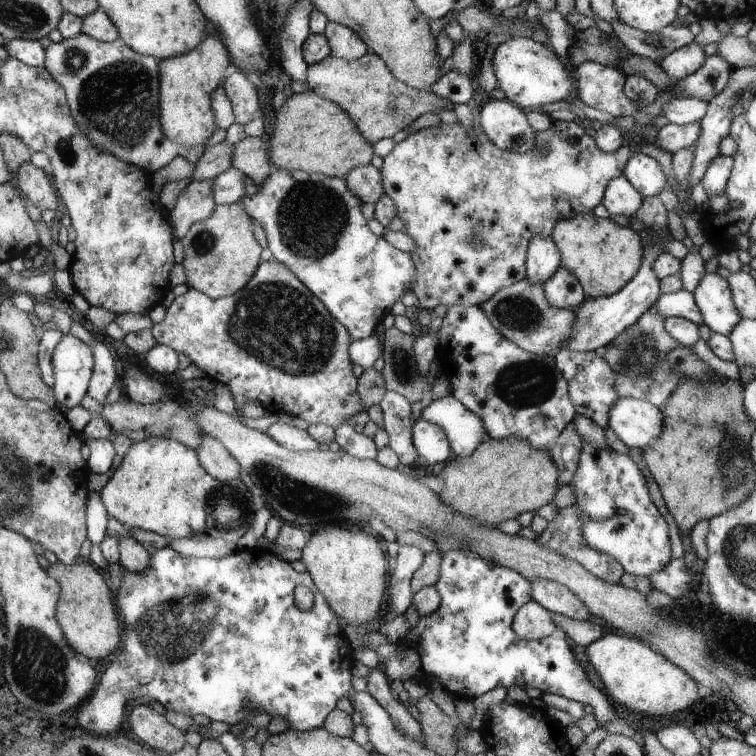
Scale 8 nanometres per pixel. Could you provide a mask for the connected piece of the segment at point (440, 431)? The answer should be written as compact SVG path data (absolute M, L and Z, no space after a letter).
M426 418L418 420L412 426L412 440L414 448L420 454L427 466L446 462L452 454L450 440L442 426L434 422L428 422Z

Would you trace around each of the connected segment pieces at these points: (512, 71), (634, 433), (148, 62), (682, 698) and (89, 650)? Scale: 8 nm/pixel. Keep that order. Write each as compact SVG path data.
M511 38L498 45L492 54L492 66L498 80L498 87L502 89L505 98L516 103L523 111L540 110L544 104L552 104L566 100L572 93L579 89L578 79L570 75L566 65L560 60L550 45L538 43L529 38Z
M619 397L611 406L608 427L628 448L643 450L662 434L666 415L659 406L634 397Z
M84 33L63 39L59 43L51 43L45 52L45 69L51 72L66 91L67 102L70 104L76 122L80 124L80 130L96 146L111 151L112 154L126 159L127 162L135 163L150 173L162 169L180 156L188 158L190 164L199 161L203 156L205 146L184 146L179 142L168 140L167 135L164 134L160 118L162 113L159 97L160 59L132 50L121 38L114 42L102 42Z
M611 629L586 647L586 656L600 676L599 683L613 699L616 708L624 706L648 716L668 716L686 710L698 702L696 682L681 667L674 666L663 654L640 639L620 634Z
M88 559L70 566L58 561L48 566L48 574L60 582L59 586L64 586L64 602L60 602L60 626L64 626L67 641L72 642L81 655L88 654L88 658L100 663L120 644L120 620L112 602L112 592L102 574Z

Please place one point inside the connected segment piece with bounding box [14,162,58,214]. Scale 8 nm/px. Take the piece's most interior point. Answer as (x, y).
(33, 182)

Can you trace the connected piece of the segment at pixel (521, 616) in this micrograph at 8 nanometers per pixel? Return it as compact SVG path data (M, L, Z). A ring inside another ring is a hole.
M531 600L515 614L514 629L520 638L535 641L551 636L558 626L554 624L552 611Z

